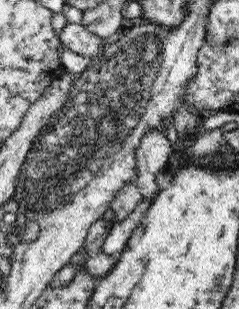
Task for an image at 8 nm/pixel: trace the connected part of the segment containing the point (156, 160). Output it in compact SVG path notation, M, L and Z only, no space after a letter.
M150 130L141 141L137 149L137 186L142 197L152 203L159 192L157 178L159 173L168 164L169 157L175 146L162 132Z

